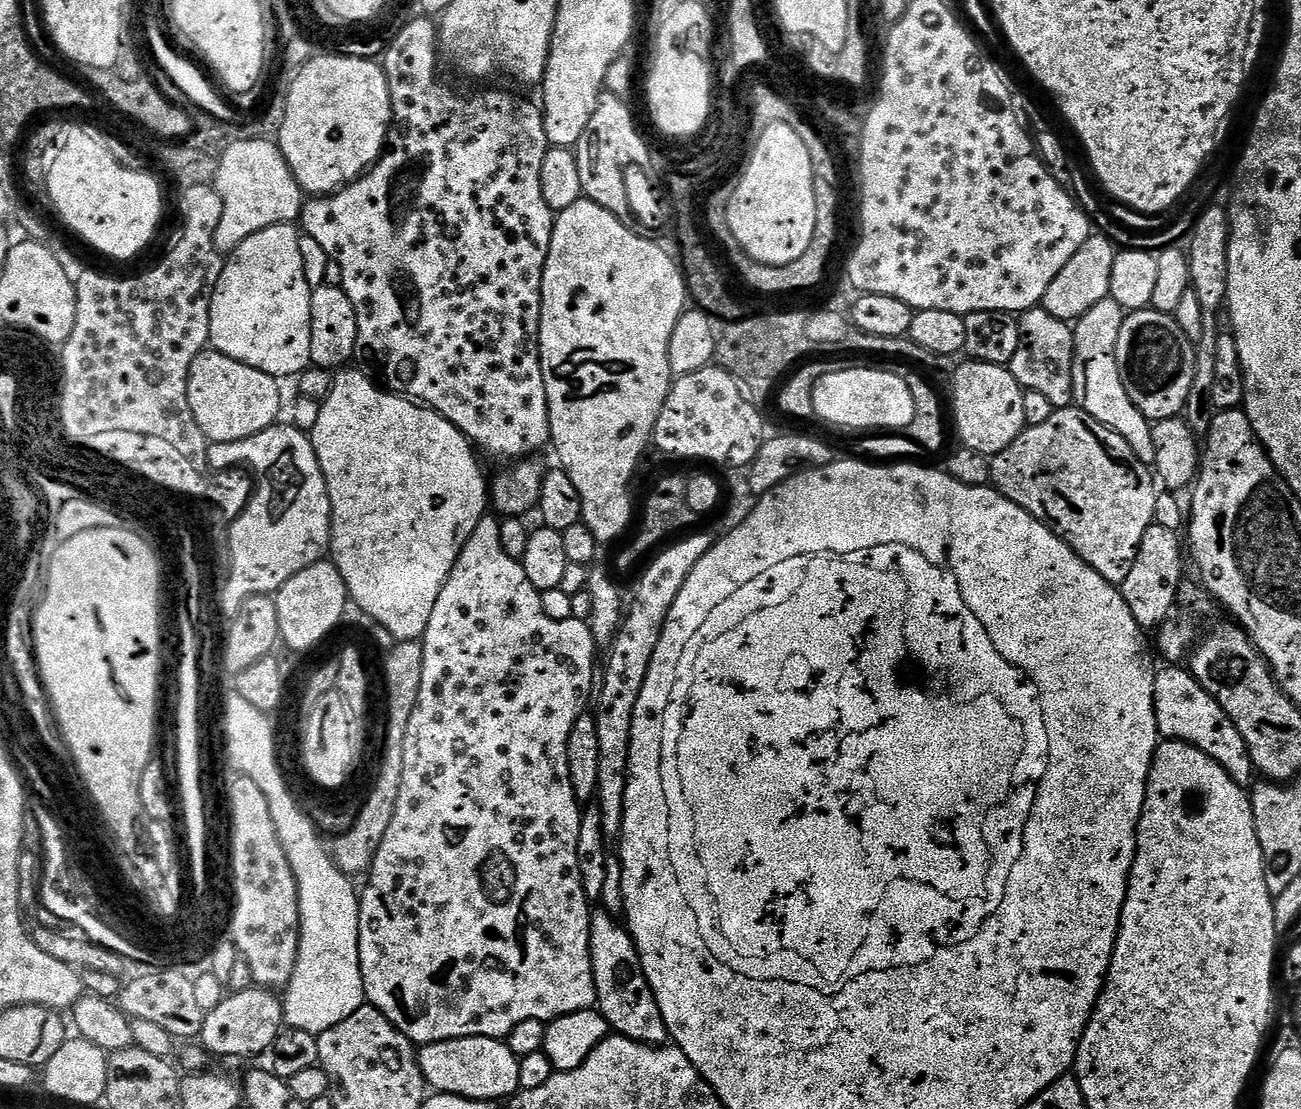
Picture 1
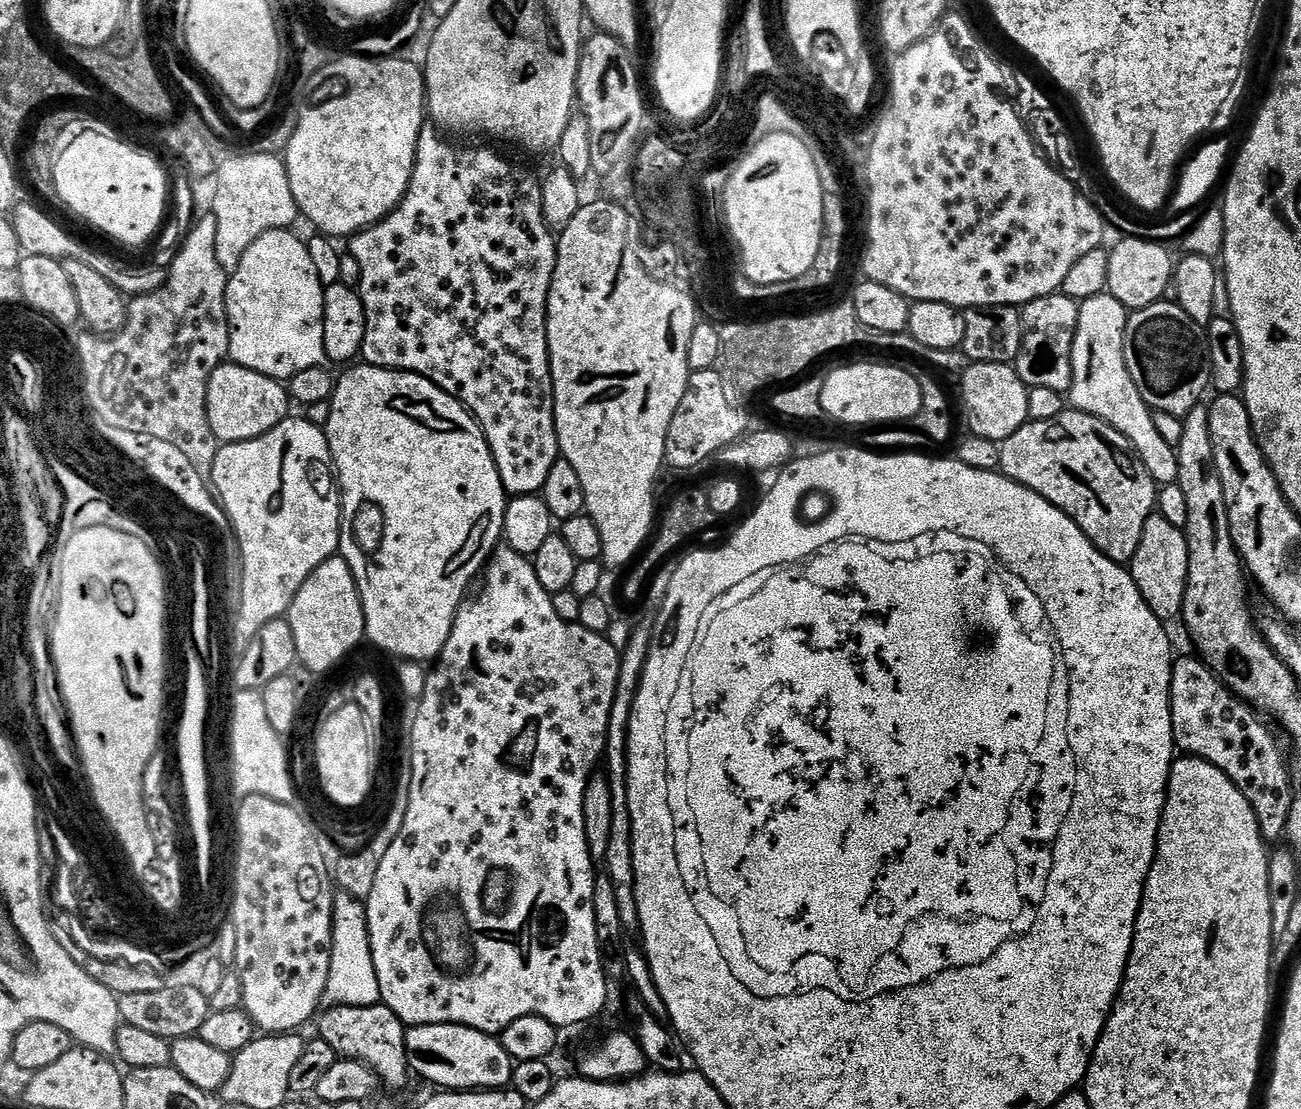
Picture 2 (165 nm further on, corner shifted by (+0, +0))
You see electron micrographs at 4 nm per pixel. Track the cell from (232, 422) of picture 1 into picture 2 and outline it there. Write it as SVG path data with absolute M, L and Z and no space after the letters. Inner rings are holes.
M225 362L214 370L214 374L210 374L206 390L206 414L210 430L220 444L237 444L266 434L283 420L289 419L288 404L288 389L281 381L254 370L246 370L246 366Z

